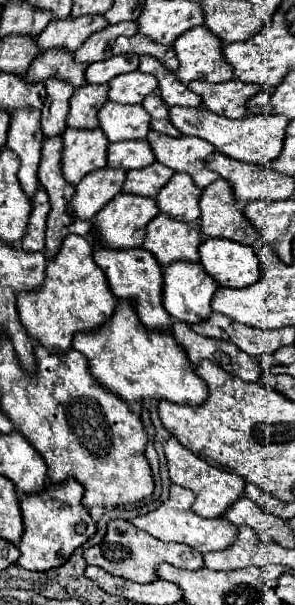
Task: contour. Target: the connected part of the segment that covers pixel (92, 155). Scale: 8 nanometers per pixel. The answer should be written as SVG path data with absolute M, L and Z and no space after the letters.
M68 128L64 134L62 150L62 172L70 184L78 184L80 178L92 170L106 166L106 146L108 138L100 128L94 130L74 130Z

